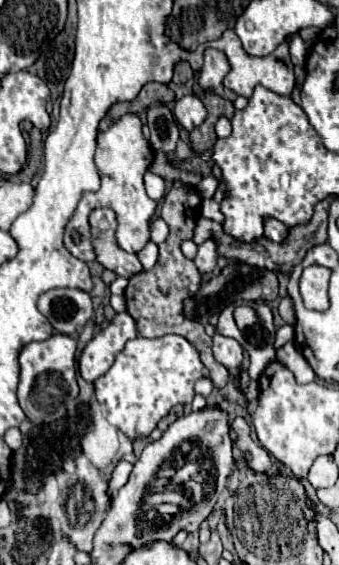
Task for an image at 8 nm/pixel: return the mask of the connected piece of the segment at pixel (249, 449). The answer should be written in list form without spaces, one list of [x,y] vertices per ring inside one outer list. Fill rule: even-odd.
[[[237,417],[233,421],[233,429],[237,431],[237,447],[249,457],[249,465],[257,473],[267,473],[267,475],[277,475],[279,471],[273,469],[269,453],[249,437],[249,425],[245,423],[243,417]]]

